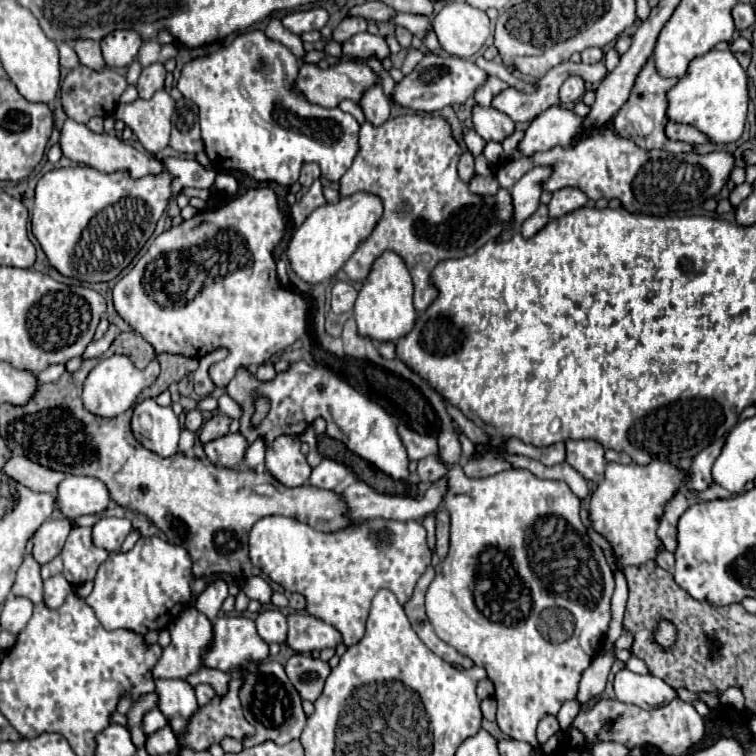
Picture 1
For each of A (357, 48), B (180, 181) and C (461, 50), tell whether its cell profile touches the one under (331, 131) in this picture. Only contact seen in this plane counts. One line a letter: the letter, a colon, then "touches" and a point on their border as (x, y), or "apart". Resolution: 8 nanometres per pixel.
A: apart
B: touches (213, 166)
C: apart

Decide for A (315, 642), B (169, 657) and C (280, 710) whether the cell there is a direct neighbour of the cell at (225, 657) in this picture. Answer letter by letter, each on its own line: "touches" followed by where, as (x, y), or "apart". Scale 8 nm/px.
A: apart
B: touches (210, 644)
C: touches (262, 661)

